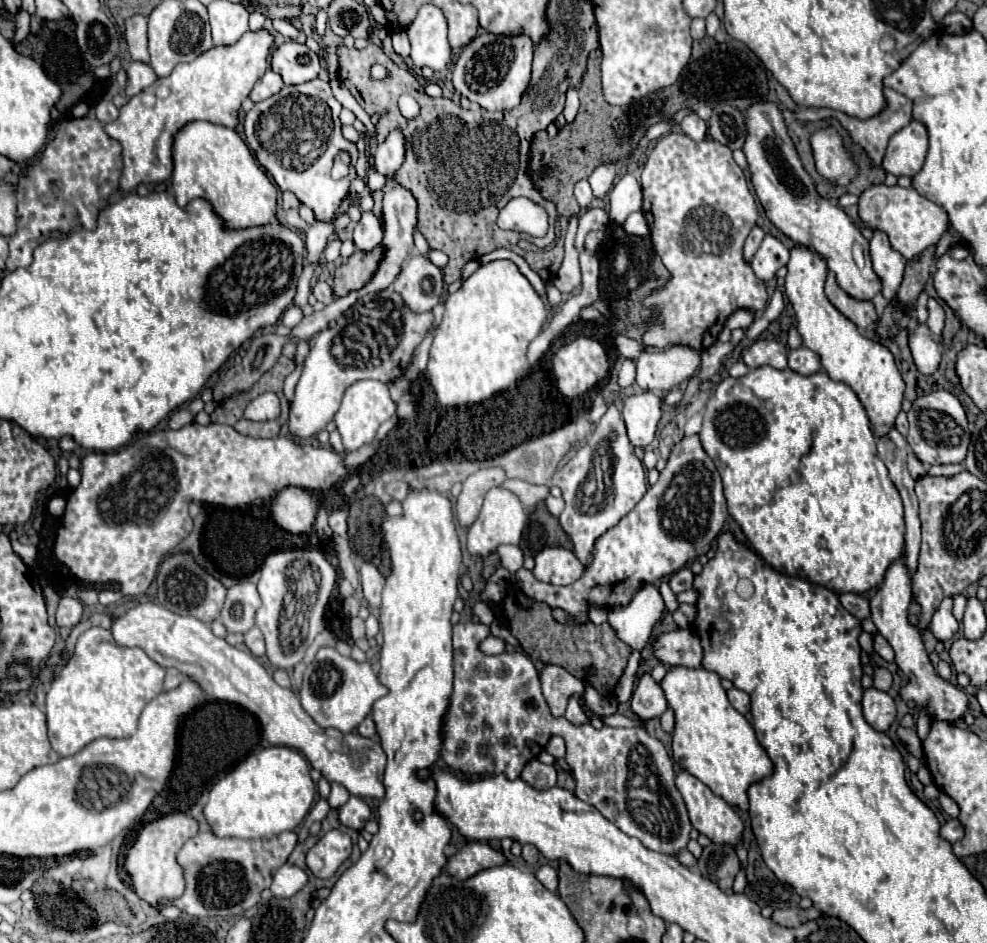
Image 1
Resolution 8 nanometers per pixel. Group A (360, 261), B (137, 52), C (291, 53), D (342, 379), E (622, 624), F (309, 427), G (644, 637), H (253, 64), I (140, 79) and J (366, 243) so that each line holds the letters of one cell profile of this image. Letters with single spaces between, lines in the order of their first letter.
A
B
C
D F
E G
H
I
J

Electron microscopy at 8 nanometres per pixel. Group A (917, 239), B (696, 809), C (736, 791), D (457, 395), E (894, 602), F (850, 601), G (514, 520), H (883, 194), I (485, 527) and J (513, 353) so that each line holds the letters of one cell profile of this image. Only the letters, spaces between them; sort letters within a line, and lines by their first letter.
A H
B
C
D J
E
F
G I

